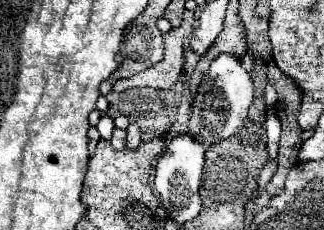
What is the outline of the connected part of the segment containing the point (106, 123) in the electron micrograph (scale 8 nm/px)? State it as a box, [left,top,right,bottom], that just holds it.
[96,114,114,140]

